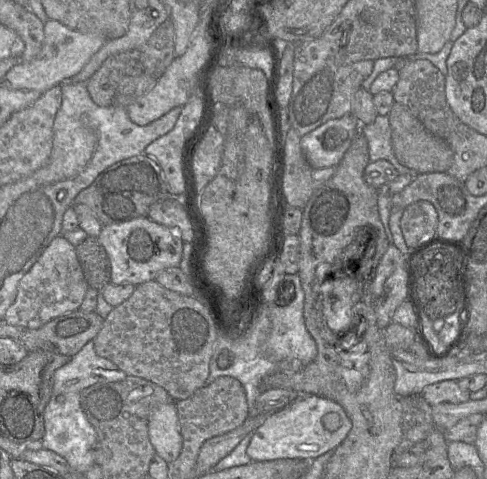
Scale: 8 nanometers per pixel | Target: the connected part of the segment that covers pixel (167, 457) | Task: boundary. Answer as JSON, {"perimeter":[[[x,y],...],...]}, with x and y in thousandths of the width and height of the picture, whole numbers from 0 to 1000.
{"perimeter":[[[359,839],[329,843],[308,862],[304,908],[318,944],[343,967],[357,962],[374,937],[374,910]]]}

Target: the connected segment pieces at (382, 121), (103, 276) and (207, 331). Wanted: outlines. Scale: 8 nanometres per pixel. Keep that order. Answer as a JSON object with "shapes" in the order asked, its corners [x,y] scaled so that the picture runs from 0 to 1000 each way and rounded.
{"shapes":[[[[774,240],[764,257],[739,261],[739,276],[756,296],[760,338],[793,334],[811,349],[819,365],[856,365],[848,355],[823,344],[811,328],[797,242]]],[[[181,493],[154,514],[158,541],[183,599],[205,608],[226,589],[228,555],[222,534],[199,495]]],[[[318,585],[277,597],[271,616],[232,641],[191,708],[197,737],[230,754],[261,785],[279,785],[337,810],[357,837],[384,833],[423,804],[446,683],[429,645],[396,618],[345,605]]]]}

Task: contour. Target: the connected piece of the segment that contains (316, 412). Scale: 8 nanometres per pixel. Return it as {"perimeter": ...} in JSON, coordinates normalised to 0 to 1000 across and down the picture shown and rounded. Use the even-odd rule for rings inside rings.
{"perimeter":[[[618,825],[581,854],[552,864],[520,904],[505,946],[517,962],[614,958],[639,962],[686,942],[713,912],[721,875],[692,839],[651,825]]]}

